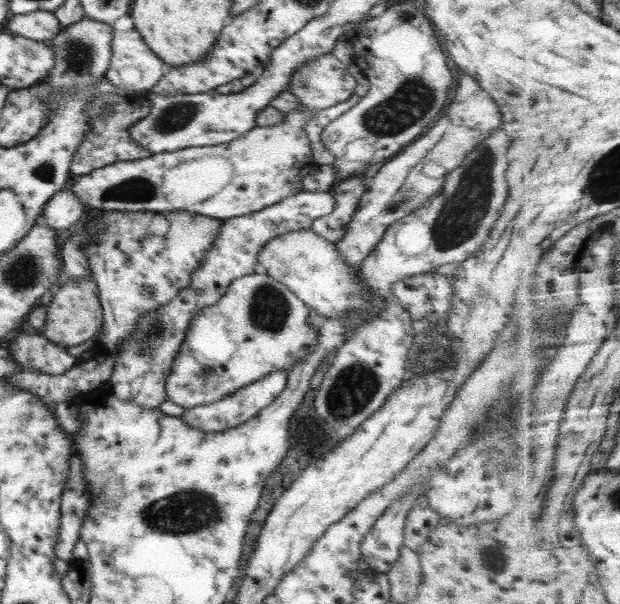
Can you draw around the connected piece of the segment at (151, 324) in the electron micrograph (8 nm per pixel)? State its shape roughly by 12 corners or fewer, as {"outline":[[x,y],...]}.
{"outline":[[303,190],[222,219],[170,303],[143,313],[114,356],[108,389],[159,409],[190,319],[254,274],[268,240],[333,214]]}

